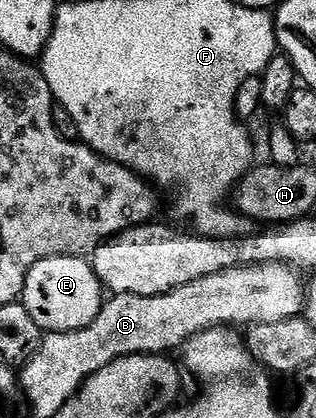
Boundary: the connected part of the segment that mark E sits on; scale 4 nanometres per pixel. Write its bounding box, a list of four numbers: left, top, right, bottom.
[22,256,105,333]

